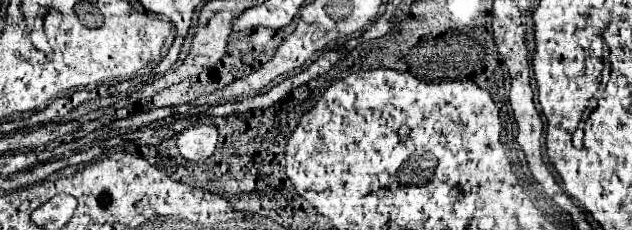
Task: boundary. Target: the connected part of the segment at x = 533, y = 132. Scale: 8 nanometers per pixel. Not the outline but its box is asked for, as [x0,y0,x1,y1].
[511,70,575,206]

